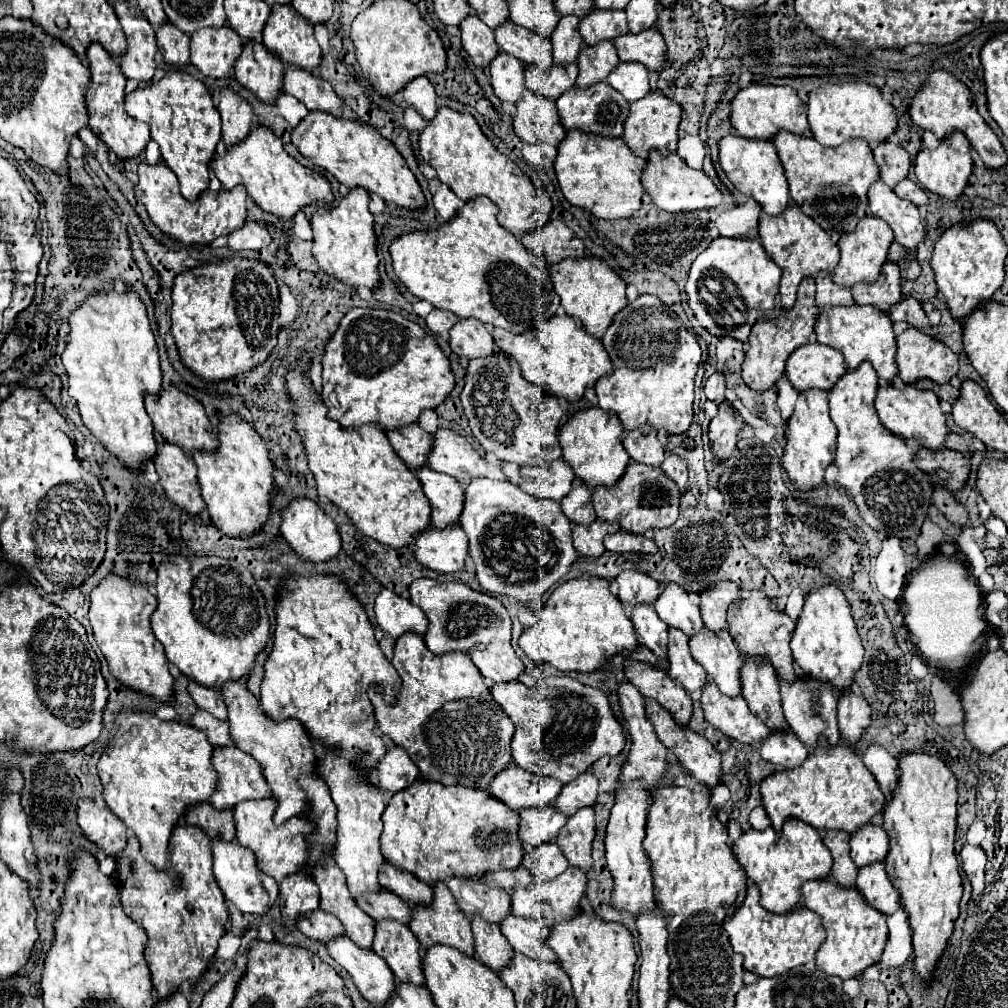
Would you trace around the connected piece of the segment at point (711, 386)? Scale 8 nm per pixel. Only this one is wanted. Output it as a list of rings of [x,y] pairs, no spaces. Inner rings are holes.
[[[714,372],[706,384],[704,384],[704,394],[708,400],[714,400],[716,404],[720,404],[726,396],[724,396],[724,390],[726,390],[726,380],[724,380],[724,372]]]

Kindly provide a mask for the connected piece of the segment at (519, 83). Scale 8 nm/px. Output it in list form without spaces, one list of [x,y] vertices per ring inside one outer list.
[[[498,52],[498,56],[490,62],[490,76],[494,94],[500,100],[518,102],[524,90],[524,66],[514,60],[514,56],[506,56],[506,52]]]

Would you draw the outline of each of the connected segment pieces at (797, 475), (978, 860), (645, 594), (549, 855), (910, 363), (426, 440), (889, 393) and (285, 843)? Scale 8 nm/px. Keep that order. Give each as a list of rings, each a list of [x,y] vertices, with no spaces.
[[[810,388],[810,392],[800,392],[794,412],[786,424],[786,448],[782,456],[782,466],[786,468],[790,480],[798,490],[808,490],[824,482],[824,468],[834,460],[836,450],[836,426],[828,416],[828,392]]]
[[[964,844],[960,850],[962,868],[966,872],[966,878],[972,884],[972,900],[978,898],[984,890],[984,866],[986,866],[986,854],[980,846]]]
[[[624,570],[622,574],[618,574],[616,584],[618,584],[618,598],[630,606],[642,602],[654,604],[654,600],[660,594],[660,584],[654,578],[636,570]]]
[[[554,842],[528,850],[524,854],[522,864],[532,872],[534,882],[552,880],[568,868],[566,856],[562,856],[562,850]]]
[[[906,328],[898,336],[896,364],[898,376],[906,384],[918,378],[930,378],[942,384],[958,372],[958,356],[946,344],[918,328]]]
[[[418,422],[408,424],[406,428],[396,428],[396,432],[386,432],[396,454],[410,468],[422,468],[426,456],[432,448],[432,436],[420,428]]]
[[[884,384],[876,392],[876,412],[884,428],[902,438],[914,438],[920,446],[930,450],[938,450],[944,446],[944,438],[948,434],[946,418],[938,406],[938,396],[932,390],[918,390],[914,386],[896,388],[894,384]]]
[[[274,796],[262,800],[246,800],[238,804],[238,808],[234,808],[236,840],[242,846],[254,850],[262,872],[272,876],[276,882],[282,882],[284,876],[302,870],[302,860],[306,860],[306,832],[310,832],[314,824],[310,824],[310,820],[294,816],[294,820],[286,820],[286,824],[276,826],[272,822],[274,808],[278,808],[278,804],[274,804]]]

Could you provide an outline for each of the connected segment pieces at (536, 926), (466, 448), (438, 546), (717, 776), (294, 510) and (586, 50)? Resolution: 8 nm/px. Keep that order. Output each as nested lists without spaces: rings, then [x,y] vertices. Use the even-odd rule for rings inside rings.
[[[506,916],[500,924],[502,934],[508,938],[510,946],[516,952],[522,952],[534,960],[548,962],[556,960],[554,950],[546,944],[548,940],[548,926],[540,920],[522,920],[520,916]]]
[[[438,428],[434,434],[434,452],[430,452],[428,466],[432,470],[454,476],[462,486],[466,486],[472,478],[488,476],[494,480],[504,480],[504,472],[500,466],[486,462],[470,442],[454,430]]]
[[[460,522],[450,524],[450,528],[434,528],[432,524],[414,538],[414,556],[420,564],[436,572],[458,572],[464,568],[464,558],[468,554],[466,532],[462,532]]]
[[[646,700],[646,716],[650,716],[650,722],[654,724],[654,730],[660,742],[678,758],[678,762],[686,772],[690,772],[698,782],[704,782],[706,786],[714,786],[722,780],[720,754],[704,736],[692,732],[690,728],[682,728],[680,724],[674,724],[674,718],[670,716],[670,712],[664,712],[664,708],[660,704],[654,704],[654,700]]]
[[[300,496],[300,498],[292,498],[280,512],[282,516],[282,524],[280,524],[280,534],[286,538],[286,542],[292,546],[292,550],[296,554],[300,554],[302,558],[306,560],[316,560],[316,562],[322,562],[322,560],[328,560],[328,558],[334,558],[338,552],[340,552],[340,534],[336,530],[336,524],[334,520],[330,520],[322,510],[320,506],[306,498],[306,496]]]
[[[606,40],[602,44],[594,44],[594,48],[590,48],[590,44],[582,44],[582,52],[578,54],[580,74],[576,86],[588,88],[590,84],[606,80],[606,76],[616,64],[618,64],[618,54],[612,42]]]

